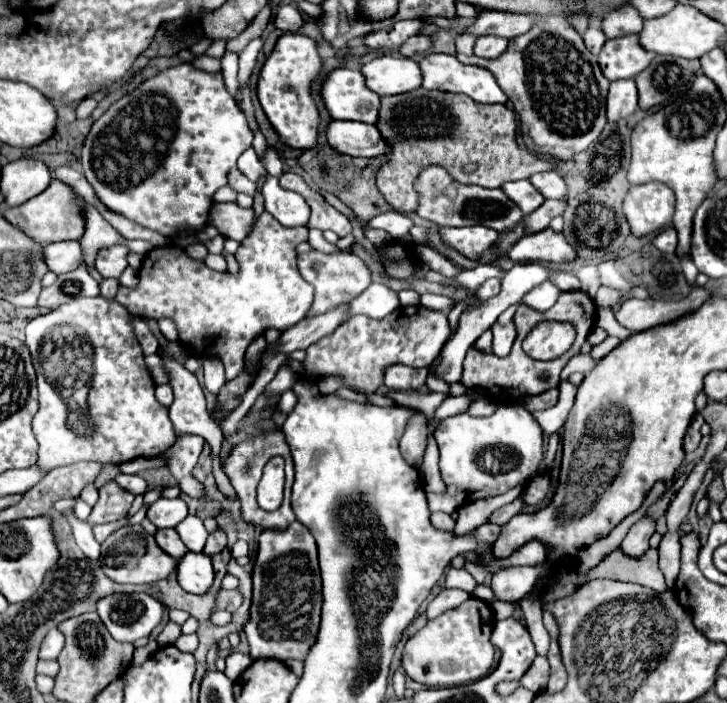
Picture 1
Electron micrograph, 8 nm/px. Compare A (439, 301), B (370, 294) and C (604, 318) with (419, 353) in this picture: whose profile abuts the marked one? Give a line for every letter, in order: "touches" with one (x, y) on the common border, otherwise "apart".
A: touches (434, 309)
B: touches (374, 317)
C: apart

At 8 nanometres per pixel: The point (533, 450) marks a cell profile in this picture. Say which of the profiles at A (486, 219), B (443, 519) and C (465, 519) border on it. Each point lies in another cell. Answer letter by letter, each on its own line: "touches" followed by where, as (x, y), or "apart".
A: apart
B: touches (441, 511)
C: touches (489, 496)

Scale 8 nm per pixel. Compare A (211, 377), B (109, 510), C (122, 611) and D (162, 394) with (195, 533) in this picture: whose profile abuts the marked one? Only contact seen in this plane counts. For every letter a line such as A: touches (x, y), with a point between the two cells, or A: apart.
A: apart
B: apart
C: apart
D: apart

